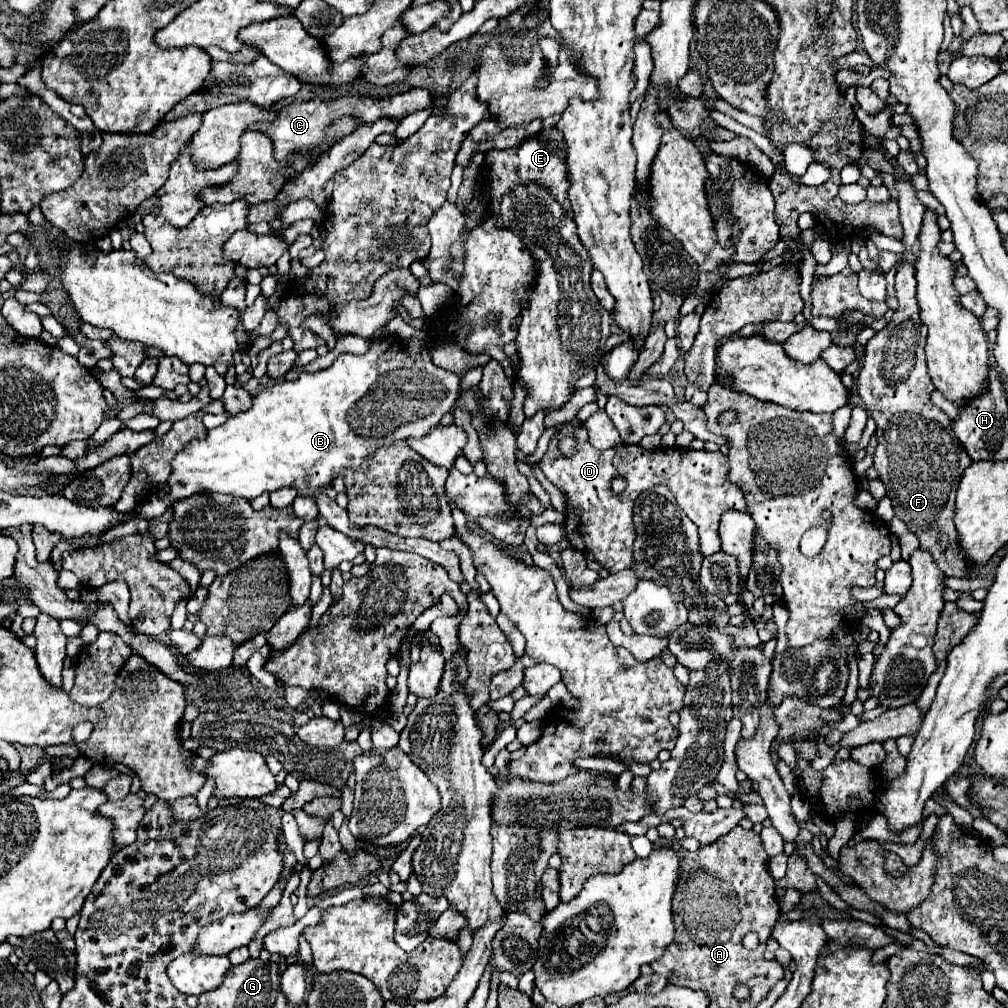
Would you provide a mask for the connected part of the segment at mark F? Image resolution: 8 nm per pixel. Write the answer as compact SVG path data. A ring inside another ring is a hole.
M903 260L895 274L899 308L893 312L891 322L867 342L863 368L859 370L855 384L867 414L877 424L873 466L887 488L895 516L901 518L907 530L919 538L921 550L933 556L937 568L945 576L969 578L973 564L965 558L959 546L953 510L959 480L973 460L969 458L965 446L957 442L951 430L951 418L929 400L935 386L927 374L927 330L919 318L915 286L917 280L913 276L913 264Z

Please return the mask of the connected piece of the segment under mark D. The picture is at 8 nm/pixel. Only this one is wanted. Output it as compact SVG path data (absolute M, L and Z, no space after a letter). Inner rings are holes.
M565 426L553 440L550 441L545 456L539 462L541 470L545 472L545 476L567 496L567 514L565 514L565 536L571 542L571 546L575 550L581 552L589 552L595 556L595 560L599 564L603 564L607 570L611 572L619 572L625 568L631 568L633 564L633 502L635 498L645 492L651 486L657 484L665 484L669 490L673 490L679 506L685 510L685 514L697 524L699 528L699 536L701 536L701 552L705 556L711 556L713 552L719 550L721 542L719 542L719 520L727 510L747 510L747 502L745 496L741 492L741 488L737 484L733 484L727 474L729 474L729 462L727 456L723 452L705 452L705 450L681 450L677 446L673 448L657 448L657 450L645 450L641 446L629 446L629 444L619 444L615 448L609 450L597 450L589 444L589 436L587 436L587 428L585 426ZM567 436L573 436L577 442L577 450L575 456L563 456L559 452L559 442ZM613 478L625 478L627 488L621 494L613 494L611 490L611 480Z

